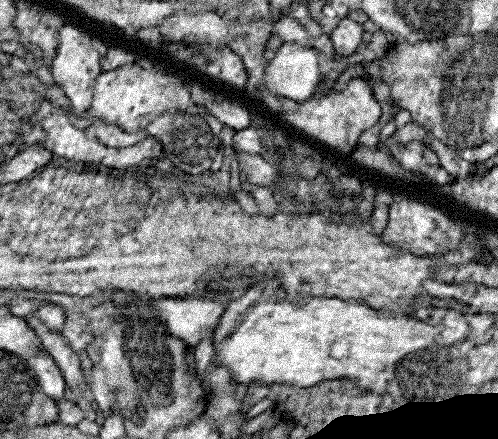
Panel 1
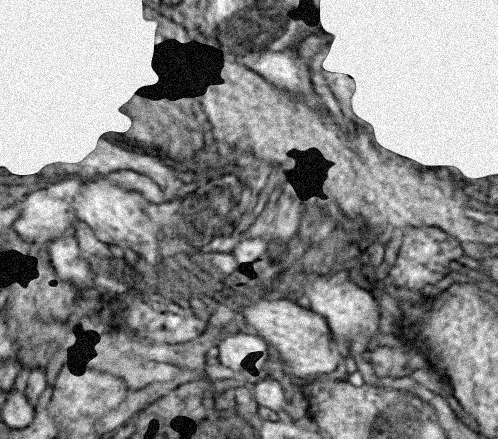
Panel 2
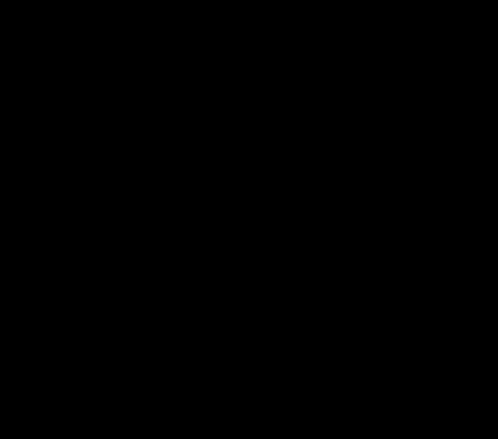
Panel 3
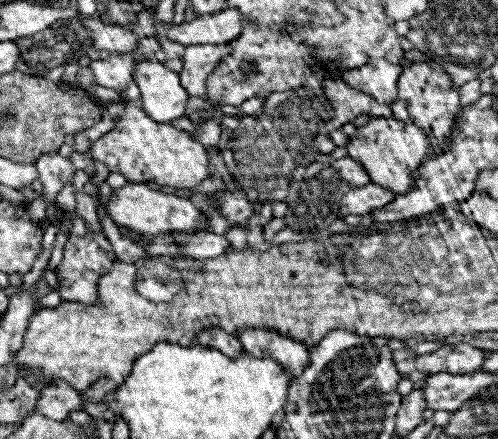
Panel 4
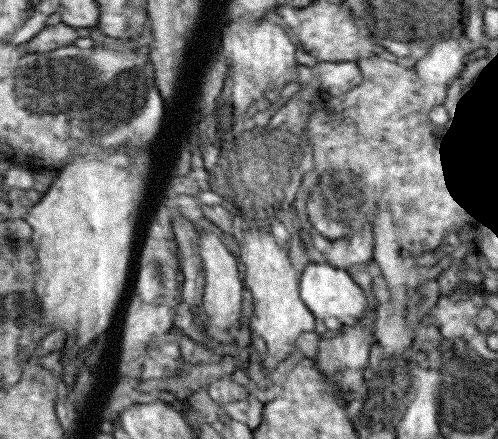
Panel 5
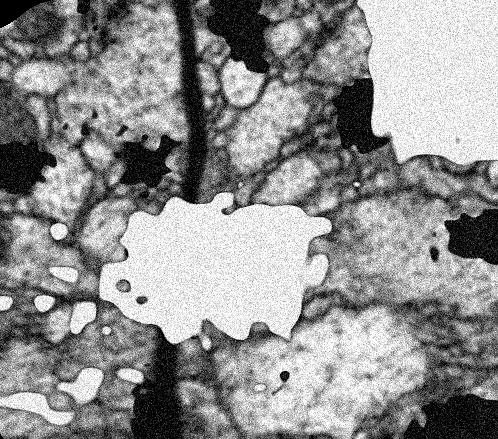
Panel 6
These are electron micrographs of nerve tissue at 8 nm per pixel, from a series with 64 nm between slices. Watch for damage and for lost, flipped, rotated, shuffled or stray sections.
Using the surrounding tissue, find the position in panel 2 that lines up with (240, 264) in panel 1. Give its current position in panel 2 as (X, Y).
(309, 117)

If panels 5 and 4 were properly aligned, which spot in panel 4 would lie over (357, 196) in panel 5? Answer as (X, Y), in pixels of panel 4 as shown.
(242, 53)

